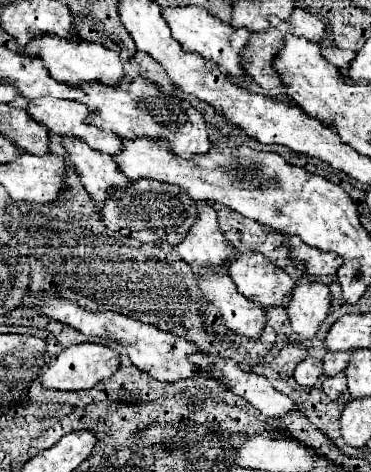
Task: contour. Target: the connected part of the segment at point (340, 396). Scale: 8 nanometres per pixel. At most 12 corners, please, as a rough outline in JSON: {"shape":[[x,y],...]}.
{"shape":[[345,373],[323,377],[321,389],[331,401],[345,405],[351,399]]}

